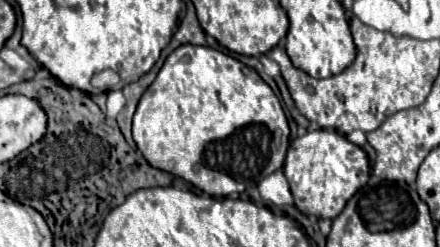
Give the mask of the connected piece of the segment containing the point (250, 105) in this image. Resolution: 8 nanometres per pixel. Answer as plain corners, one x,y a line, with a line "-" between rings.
180,45
168,55
158,77
138,103
132,135
140,153
152,167
178,175
212,197
242,193
246,187
272,175
284,165
290,145
290,129
282,105
262,77
238,59
200,45

